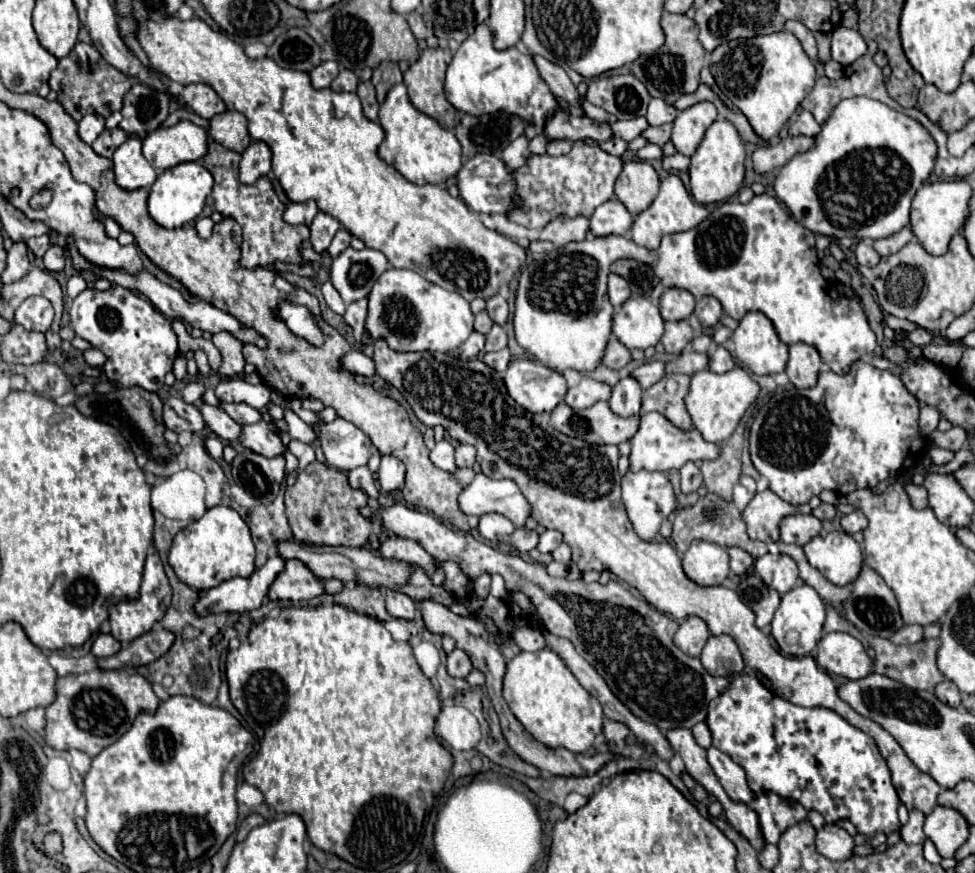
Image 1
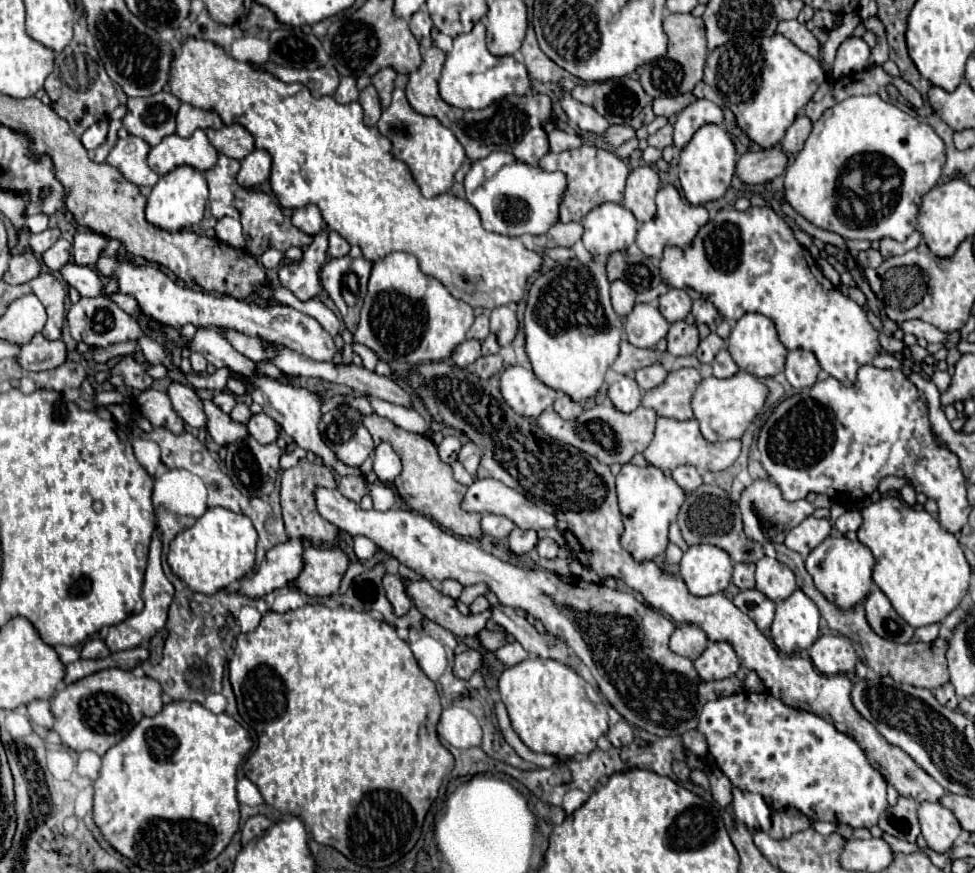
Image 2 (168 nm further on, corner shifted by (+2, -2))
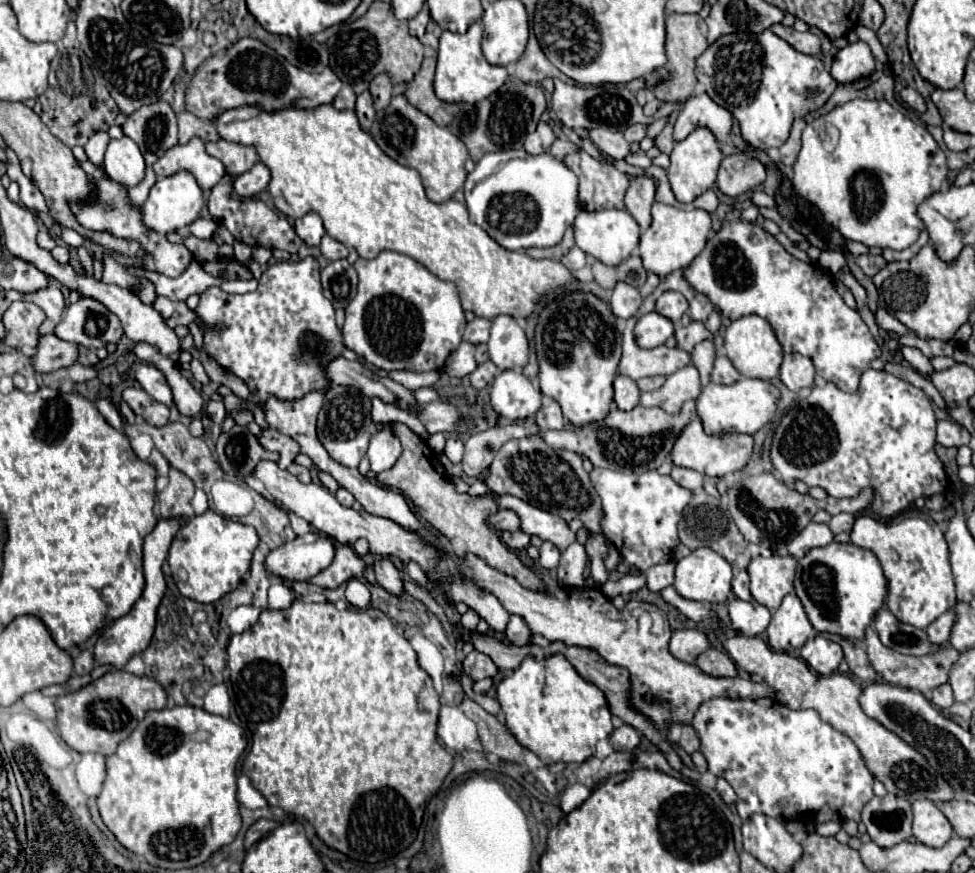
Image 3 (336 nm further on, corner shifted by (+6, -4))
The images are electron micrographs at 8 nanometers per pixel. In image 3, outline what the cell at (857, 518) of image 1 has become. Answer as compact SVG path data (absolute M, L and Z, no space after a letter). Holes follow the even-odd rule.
M841 512L841 514L835 514L835 516L831 518L829 528L831 528L833 534L839 534L839 532L851 532L853 522L855 522L855 516L853 516L853 514Z

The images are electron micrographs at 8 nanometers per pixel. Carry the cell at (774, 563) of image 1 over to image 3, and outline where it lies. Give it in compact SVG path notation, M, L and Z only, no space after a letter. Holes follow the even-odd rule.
M789 554L753 558L747 566L753 600L765 604L769 610L777 610L781 600L793 590L795 566L797 560Z

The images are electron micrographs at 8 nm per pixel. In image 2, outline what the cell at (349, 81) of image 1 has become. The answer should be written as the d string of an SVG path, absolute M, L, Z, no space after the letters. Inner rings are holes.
M343 76L337 90L335 90L335 94L333 94L333 98L341 104L347 104L347 102L357 100L357 96L359 96L359 90L355 86L355 78L353 76Z

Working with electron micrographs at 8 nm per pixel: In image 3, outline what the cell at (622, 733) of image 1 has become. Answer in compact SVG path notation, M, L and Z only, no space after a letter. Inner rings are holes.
M623 724L621 728L617 728L611 734L611 744L615 750L633 750L633 748L637 748L639 740L641 740L639 732L629 724Z

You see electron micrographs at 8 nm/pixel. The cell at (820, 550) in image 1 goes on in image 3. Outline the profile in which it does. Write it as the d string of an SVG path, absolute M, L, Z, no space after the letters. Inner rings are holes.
M839 542L809 550L797 564L793 584L811 626L817 632L837 634L849 642L861 642L865 638L865 630L873 624L875 614L885 606L889 590L881 564L873 552L855 544Z

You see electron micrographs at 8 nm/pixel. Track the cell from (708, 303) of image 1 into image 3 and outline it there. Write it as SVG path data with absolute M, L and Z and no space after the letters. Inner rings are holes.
M695 294L695 298L689 304L689 316L691 320L707 320L707 316L715 310L715 306L709 302L709 298L705 294Z

